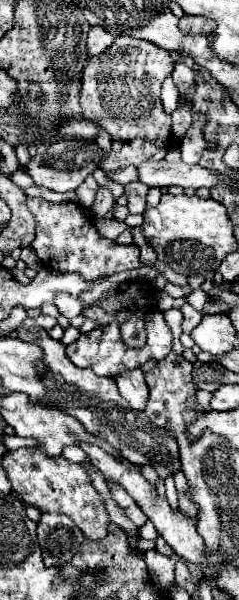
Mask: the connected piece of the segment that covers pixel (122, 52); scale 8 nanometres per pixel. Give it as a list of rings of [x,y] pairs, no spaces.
[[[127,35],[117,37],[109,51],[91,57],[83,67],[83,115],[91,117],[91,111],[105,111],[99,123],[113,137],[111,151],[101,163],[105,173],[113,173],[125,165],[139,165],[149,159],[161,161],[167,155],[171,141],[171,115],[163,109],[161,85],[173,73],[173,67],[171,51],[155,47],[151,41]]]

